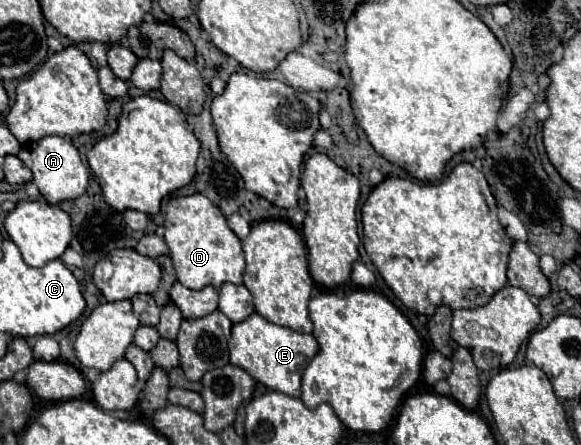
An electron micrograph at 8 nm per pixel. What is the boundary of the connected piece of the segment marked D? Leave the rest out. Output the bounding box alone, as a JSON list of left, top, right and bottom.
[165,193,245,289]

